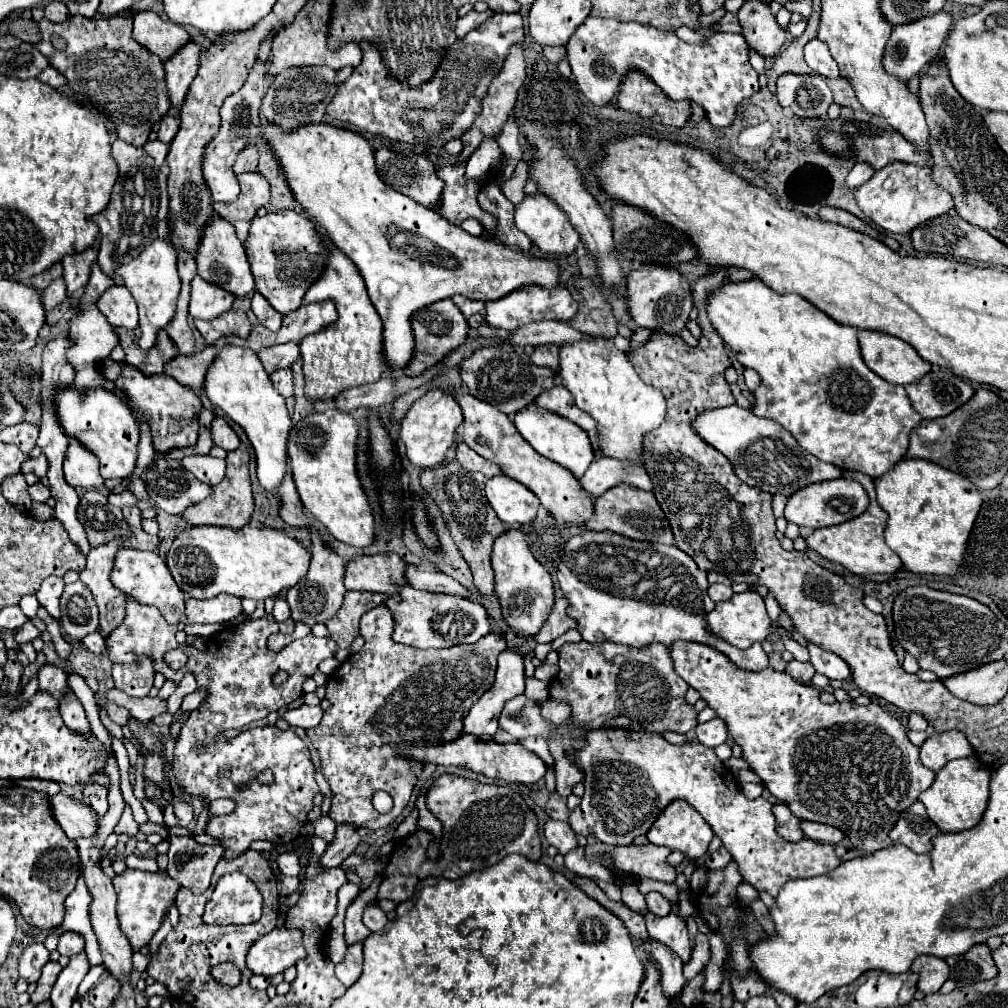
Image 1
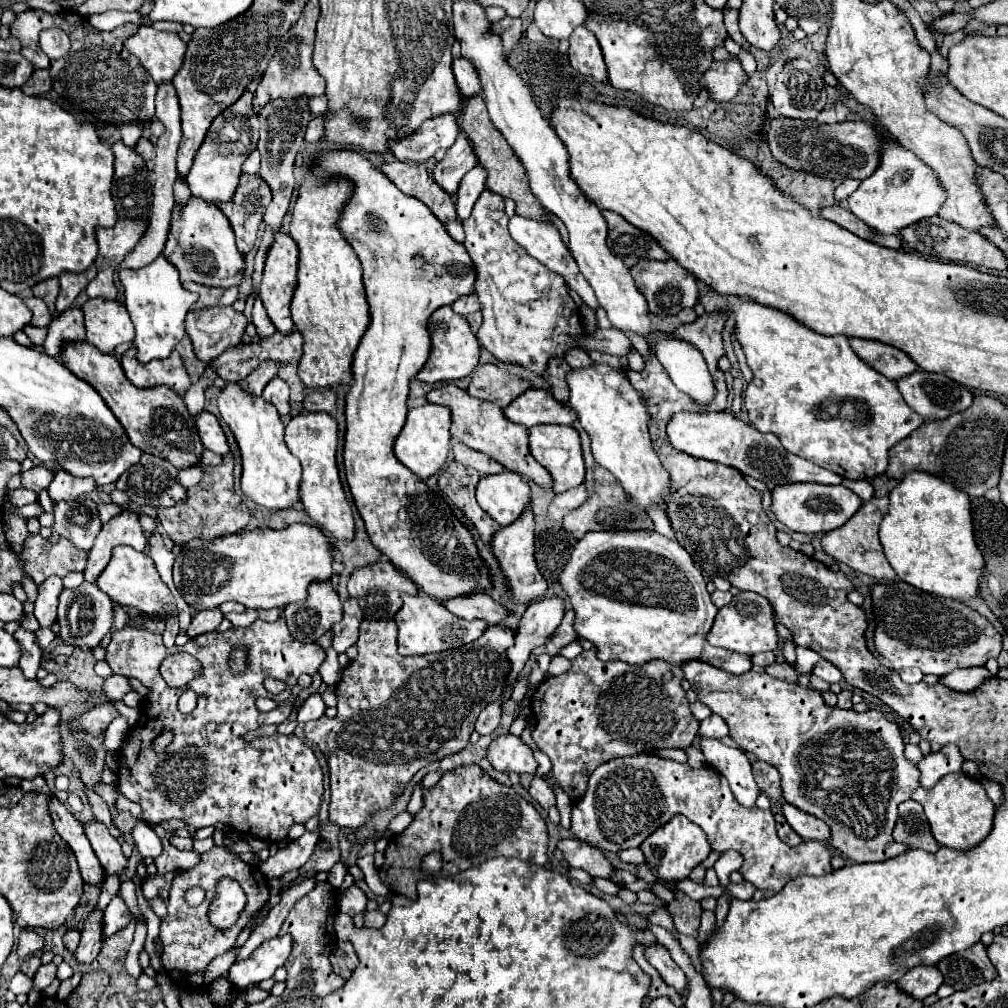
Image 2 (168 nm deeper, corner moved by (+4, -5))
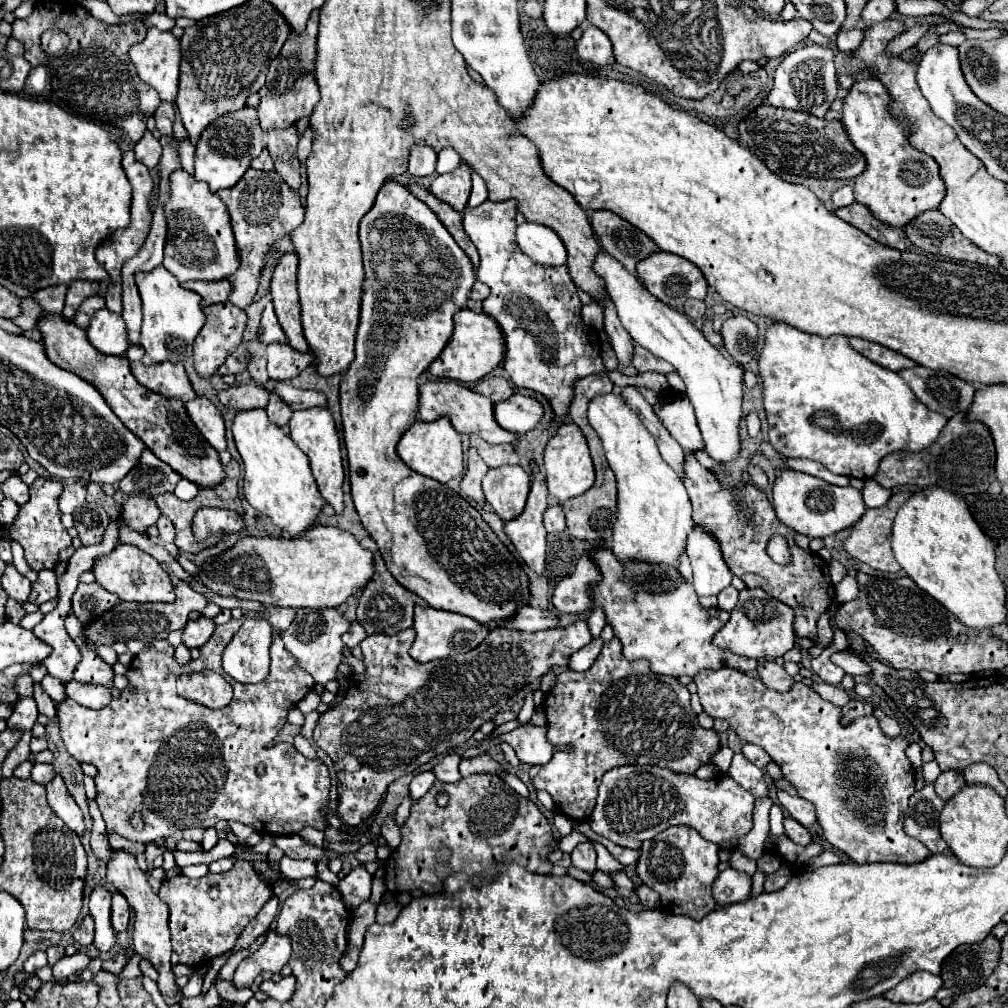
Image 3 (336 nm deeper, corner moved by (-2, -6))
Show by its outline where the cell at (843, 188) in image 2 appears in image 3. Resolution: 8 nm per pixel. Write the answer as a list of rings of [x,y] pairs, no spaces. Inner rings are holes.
[[[847,184],[847,186],[843,186],[843,188],[839,188],[839,190],[833,194],[831,202],[833,202],[833,208],[849,206],[851,202],[855,202],[855,198],[853,198],[853,188],[851,188],[849,184]]]

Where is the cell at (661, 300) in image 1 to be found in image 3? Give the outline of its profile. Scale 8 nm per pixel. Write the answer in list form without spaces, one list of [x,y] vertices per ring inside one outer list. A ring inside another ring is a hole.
[[[655,252],[637,264],[637,274],[651,294],[655,294],[661,302],[665,302],[667,306],[671,306],[675,310],[683,310],[683,304],[689,298],[705,300],[705,296],[707,296],[707,280],[705,280],[703,272],[695,264],[691,264],[689,260],[683,260],[677,254]]]

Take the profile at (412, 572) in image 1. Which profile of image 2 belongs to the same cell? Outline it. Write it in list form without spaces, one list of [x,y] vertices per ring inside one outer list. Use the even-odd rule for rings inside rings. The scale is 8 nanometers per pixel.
[[[485,593],[471,595],[469,599],[451,599],[451,603],[443,603],[443,605],[465,621],[483,619],[487,625],[499,625],[511,615],[509,609],[505,609],[501,603],[493,601]]]

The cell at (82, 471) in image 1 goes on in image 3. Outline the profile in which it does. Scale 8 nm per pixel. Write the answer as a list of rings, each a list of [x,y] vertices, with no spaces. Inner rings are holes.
[[[73,482],[73,484],[67,484],[63,494],[59,496],[59,510],[63,514],[71,514],[75,508],[83,506],[85,502],[85,492],[87,492],[87,486],[83,482]]]

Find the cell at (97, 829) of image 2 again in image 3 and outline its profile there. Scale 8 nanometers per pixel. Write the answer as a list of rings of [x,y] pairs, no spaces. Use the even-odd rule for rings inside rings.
[[[113,850],[115,856],[111,856],[111,860],[107,862],[107,882],[113,884],[131,904],[133,912],[135,912],[135,922],[133,922],[133,942],[135,942],[135,950],[139,956],[147,958],[155,970],[159,972],[159,980],[157,986],[165,996],[173,996],[177,992],[177,984],[175,984],[175,974],[171,972],[171,938],[169,938],[169,910],[167,904],[163,904],[163,900],[159,900],[159,894],[151,890],[149,882],[147,882],[147,874],[137,866],[135,856],[131,852],[125,850]]]

